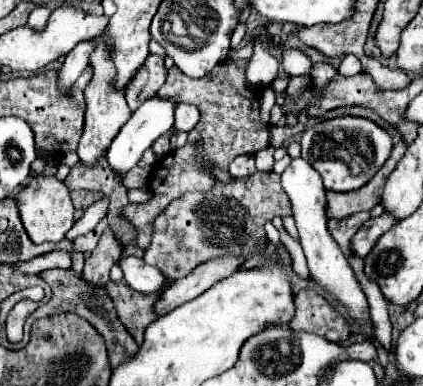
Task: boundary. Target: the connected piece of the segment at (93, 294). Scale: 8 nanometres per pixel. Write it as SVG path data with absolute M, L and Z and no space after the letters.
M52 268L52 270L44 270L40 272L40 278L44 282L48 282L48 286L52 288L52 298L36 308L28 318L26 318L26 326L32 326L32 322L36 320L36 312L74 312L82 318L86 318L106 340L106 346L108 346L108 354L110 354L110 364L112 368L118 366L120 362L124 362L126 358L132 358L136 352L138 352L138 344L134 342L134 338L128 334L128 330L124 328L124 324L120 322L118 314L116 314L116 308L114 308L114 302L112 298L108 296L106 288L100 288L100 286L94 286L94 284L88 284L84 278L80 278L74 270L62 270L62 268Z

